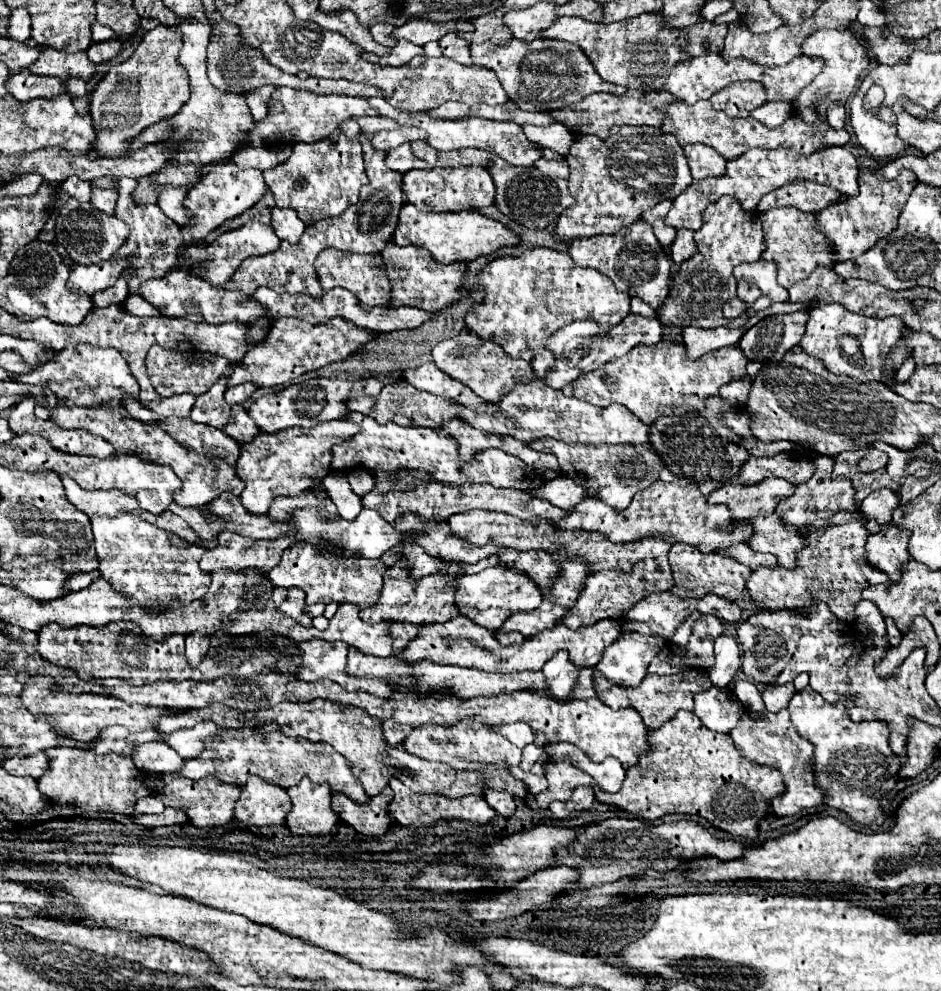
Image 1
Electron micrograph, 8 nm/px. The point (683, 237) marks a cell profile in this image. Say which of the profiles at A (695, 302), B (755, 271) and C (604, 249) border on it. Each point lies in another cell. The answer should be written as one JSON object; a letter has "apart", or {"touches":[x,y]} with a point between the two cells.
{"A":{"touches":[693,254]},"B":"apart","C":{"touches":[669,257]}}

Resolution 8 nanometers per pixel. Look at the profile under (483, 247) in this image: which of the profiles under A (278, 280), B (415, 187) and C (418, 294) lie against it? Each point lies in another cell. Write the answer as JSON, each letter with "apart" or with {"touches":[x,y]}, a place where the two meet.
{"A":{"touches":[396,221]},"B":{"touches":[437,211]},"C":{"touches":[428,252]}}

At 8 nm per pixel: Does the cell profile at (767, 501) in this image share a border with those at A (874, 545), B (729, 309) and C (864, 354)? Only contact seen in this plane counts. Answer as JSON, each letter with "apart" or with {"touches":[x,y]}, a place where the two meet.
{"A":"apart","B":"apart","C":"apart"}

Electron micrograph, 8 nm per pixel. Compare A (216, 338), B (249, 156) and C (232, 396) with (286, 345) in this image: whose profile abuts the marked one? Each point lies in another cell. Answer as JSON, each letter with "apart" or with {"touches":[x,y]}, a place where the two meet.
{"A":{"touches":[246,353]},"B":"apart","C":{"touches":[242,383]}}

